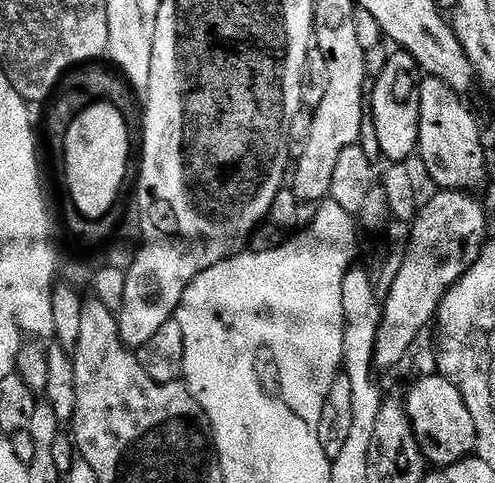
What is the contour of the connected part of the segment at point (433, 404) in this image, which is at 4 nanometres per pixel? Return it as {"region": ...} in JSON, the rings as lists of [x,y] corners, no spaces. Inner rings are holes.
{"region":[[[441,374],[433,375],[420,377],[411,386],[410,393],[405,393],[404,403],[406,412],[410,416],[410,425],[414,427],[414,437],[418,440],[423,457],[429,463],[431,460],[434,466],[445,466],[473,457],[478,447],[478,435],[476,434],[476,422],[472,418],[458,387]]]}

